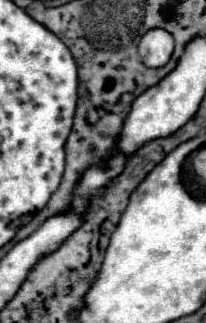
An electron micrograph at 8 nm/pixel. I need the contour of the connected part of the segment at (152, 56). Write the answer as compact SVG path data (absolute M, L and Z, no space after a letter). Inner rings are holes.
M149 30L139 42L139 54L147 68L161 68L173 54L173 38L167 30Z

